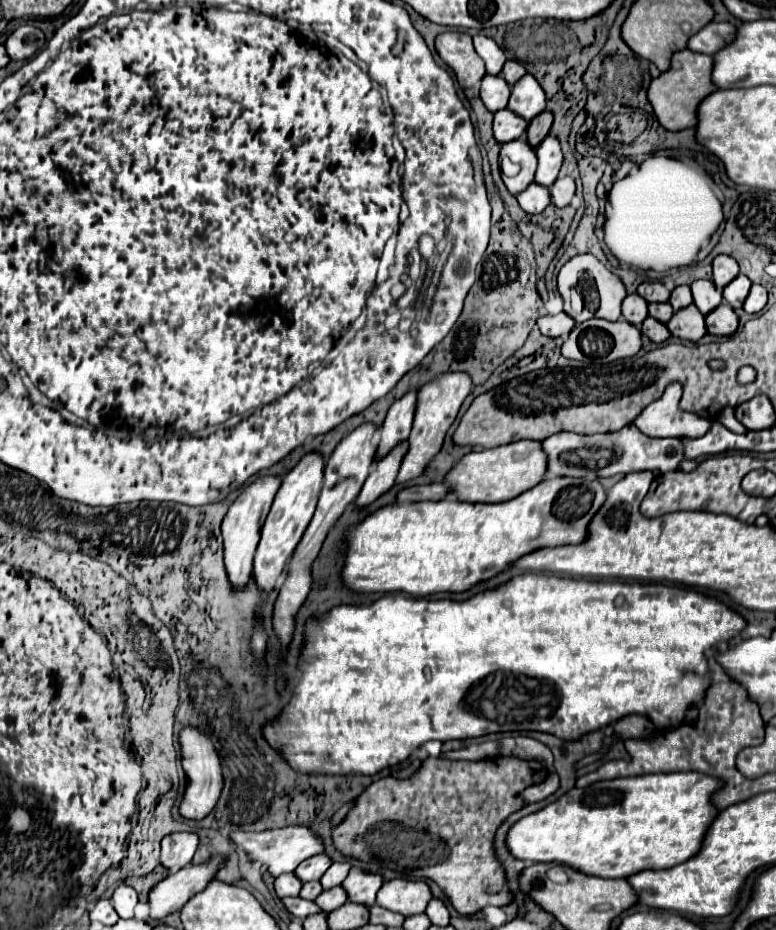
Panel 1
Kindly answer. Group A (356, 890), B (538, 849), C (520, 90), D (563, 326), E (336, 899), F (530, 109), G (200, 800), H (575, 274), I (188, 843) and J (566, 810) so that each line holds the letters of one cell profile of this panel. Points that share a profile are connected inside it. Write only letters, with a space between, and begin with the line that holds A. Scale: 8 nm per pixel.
A
B J
C F
D
E
G
H
I

